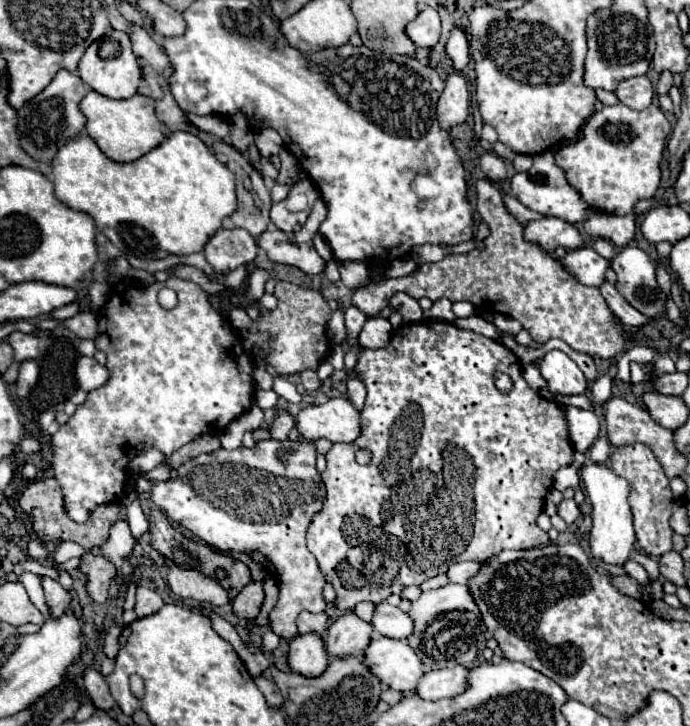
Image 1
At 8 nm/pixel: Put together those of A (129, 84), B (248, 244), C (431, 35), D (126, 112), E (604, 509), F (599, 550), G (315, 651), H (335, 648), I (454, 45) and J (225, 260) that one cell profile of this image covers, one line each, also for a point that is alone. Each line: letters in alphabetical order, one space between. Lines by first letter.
A
B J
C
D
E F
G
H
I

